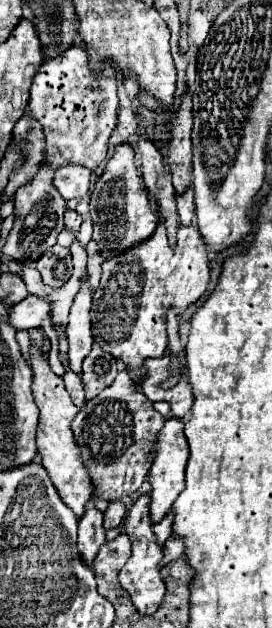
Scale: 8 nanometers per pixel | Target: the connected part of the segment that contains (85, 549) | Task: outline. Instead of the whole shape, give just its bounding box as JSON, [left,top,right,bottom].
[78,506,106,564]

